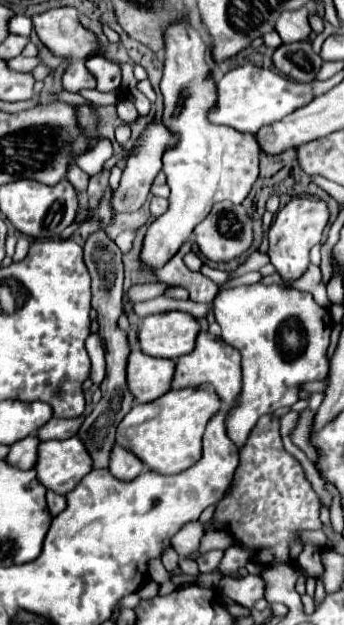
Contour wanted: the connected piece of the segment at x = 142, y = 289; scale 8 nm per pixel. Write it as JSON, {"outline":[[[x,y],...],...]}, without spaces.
{"outline":[[[155,282],[155,284],[135,284],[129,288],[129,300],[131,302],[141,302],[141,300],[147,300],[147,298],[155,298],[155,296],[161,296],[163,290],[167,288],[167,284],[161,284],[161,282]]]}

